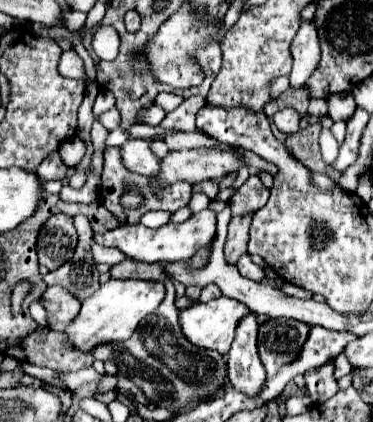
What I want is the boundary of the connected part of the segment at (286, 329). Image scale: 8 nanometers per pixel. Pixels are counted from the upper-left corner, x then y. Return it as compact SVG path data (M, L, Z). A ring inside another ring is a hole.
M270 319L260 325L258 353L268 377L274 377L280 367L298 359L306 343L310 325L290 319Z

